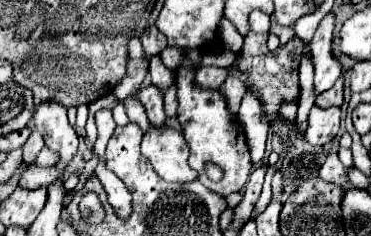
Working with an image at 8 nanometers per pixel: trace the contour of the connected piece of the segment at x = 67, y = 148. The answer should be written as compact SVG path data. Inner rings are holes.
M49 99L37 107L33 115L33 123L35 129L43 135L45 145L61 155L55 167L59 167L63 173L67 163L77 153L77 143L79 143L75 129L67 121L67 109L61 103Z

